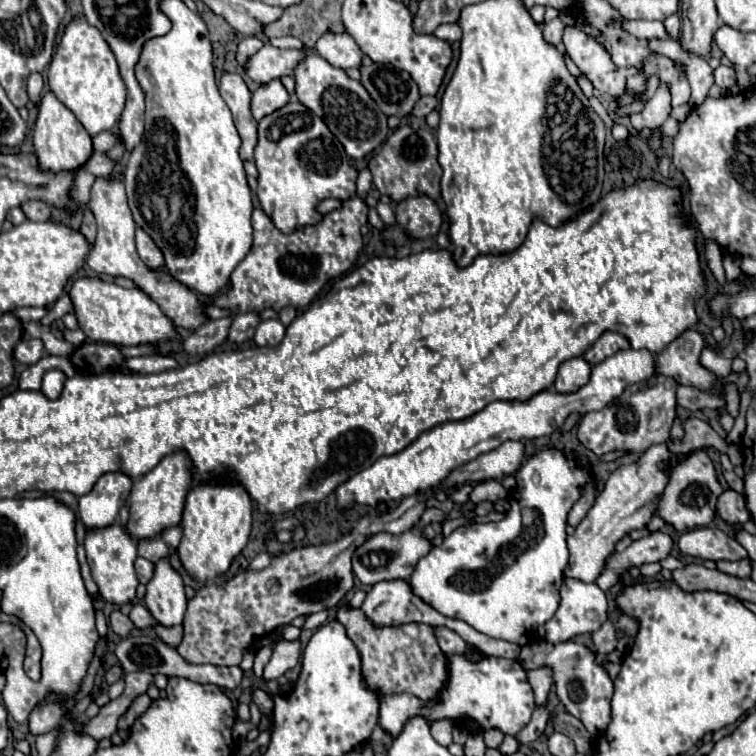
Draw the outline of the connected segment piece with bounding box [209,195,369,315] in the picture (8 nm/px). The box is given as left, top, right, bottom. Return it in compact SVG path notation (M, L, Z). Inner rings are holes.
M353 195L343 201L341 209L323 215L317 225L283 233L257 207L253 211L253 247L231 273L229 289L219 293L209 305L229 309L233 315L263 311L267 307L279 311L287 305L303 311L329 281L341 277L355 263L363 247L361 227L367 223L367 211L367 203L359 195Z

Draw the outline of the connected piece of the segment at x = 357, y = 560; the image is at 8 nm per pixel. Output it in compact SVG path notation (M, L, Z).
M405 531L401 535L391 533L377 533L373 537L367 537L363 545L359 545L353 553L353 573L363 585L375 585L379 581L387 579L409 579L415 563L429 553L431 543L429 539L419 531Z

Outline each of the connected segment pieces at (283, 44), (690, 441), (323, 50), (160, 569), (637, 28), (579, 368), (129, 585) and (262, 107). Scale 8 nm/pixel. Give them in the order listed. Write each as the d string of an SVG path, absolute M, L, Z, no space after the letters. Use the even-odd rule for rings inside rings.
M285 35L285 37L273 37L273 39L269 39L269 43L273 47L279 47L279 49L301 49L303 47L301 41L297 41L295 37L289 37L289 35Z
M689 417L685 423L683 423L683 439L681 441L673 441L669 439L667 445L669 445L669 451L671 453L679 453L679 455L687 455L699 447L715 447L723 453L727 453L727 457L731 459L733 465L741 465L743 463L743 457L741 457L741 451L739 451L739 445L731 445L727 443L725 439L721 439L711 427L709 423L697 419L697 417Z
M325 33L319 37L315 49L333 67L349 69L361 65L363 53L353 37L349 37L349 33Z
M167 559L155 563L155 577L151 579L151 585L147 583L145 605L165 627L183 623L187 609L185 587L181 575L169 565Z
M621 21L621 29L625 29L627 33L631 33L637 39L649 39L649 37L669 39L663 23L659 21Z
M583 357L567 359L559 365L555 389L561 393L577 391L581 385L585 385L589 381L589 375L591 375L591 365Z
M109 525L105 529L89 529L85 537L87 561L93 573L93 579L99 587L99 595L115 605L135 601L135 589L139 585L133 563L137 559L137 541L131 539L123 525Z
M273 79L273 81L261 85L257 91L253 91L251 113L257 121L261 121L265 115L281 109L287 103L289 103L287 89L283 87L283 83L279 79Z

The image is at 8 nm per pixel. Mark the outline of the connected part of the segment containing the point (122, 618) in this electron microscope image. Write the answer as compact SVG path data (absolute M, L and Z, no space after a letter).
M113 611L113 613L109 615L109 623L111 623L111 629L113 629L117 635L121 635L121 637L125 637L125 635L129 635L129 633L133 631L131 619L129 619L127 615L123 615L121 611Z

